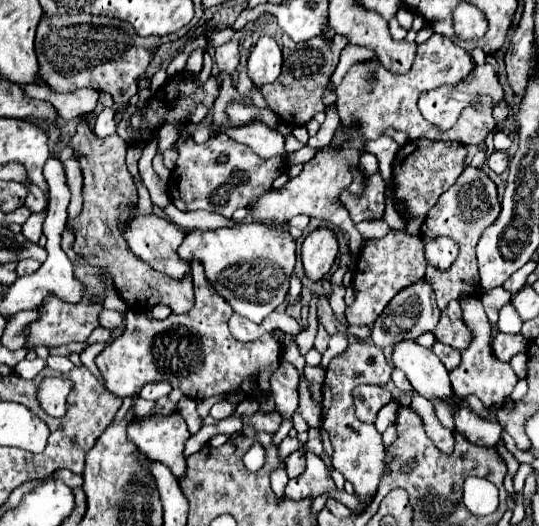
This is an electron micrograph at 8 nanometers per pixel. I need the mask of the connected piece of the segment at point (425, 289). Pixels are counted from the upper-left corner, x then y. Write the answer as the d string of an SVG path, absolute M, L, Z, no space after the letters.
M419 281L415 285L409 285L401 293L397 293L393 297L393 301L387 305L387 309L383 309L379 319L371 325L371 339L379 349L391 347L391 345L395 345L397 341L403 341L403 339L415 339L415 337L435 329L437 313L439 311L437 311L435 293L433 293L431 285L427 281Z

